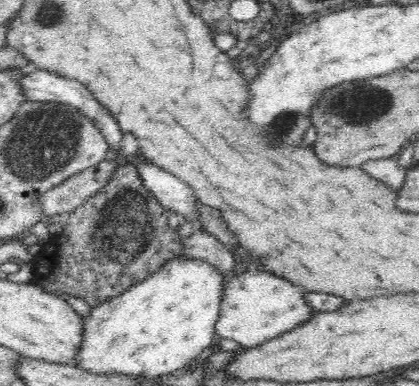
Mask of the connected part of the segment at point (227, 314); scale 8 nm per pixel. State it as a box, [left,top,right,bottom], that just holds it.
[215,270,316,348]

